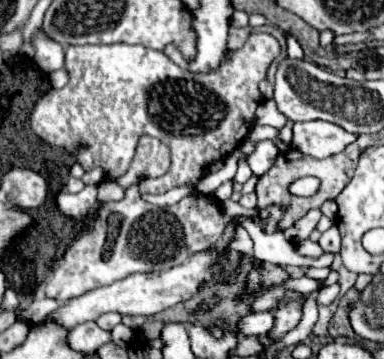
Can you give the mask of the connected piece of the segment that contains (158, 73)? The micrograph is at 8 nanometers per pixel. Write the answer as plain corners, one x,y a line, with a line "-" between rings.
253,32
243,48
229,50
221,60
219,68
197,74
191,70
179,68
169,56
161,50
145,48
141,44
109,44
109,46
69,46
65,52
65,68
69,72
69,84
61,90
49,90
31,112
31,128
35,134
51,146
65,148
77,158
77,162
91,170
101,166
105,180
115,180
129,166
137,138
143,134
155,136
171,148
171,168
165,176
141,180
141,194
163,194
177,186
197,184
207,168
223,160
231,150
235,150
255,122
255,108
261,102
257,84
265,78
265,72
280,53
277,40
263,32

